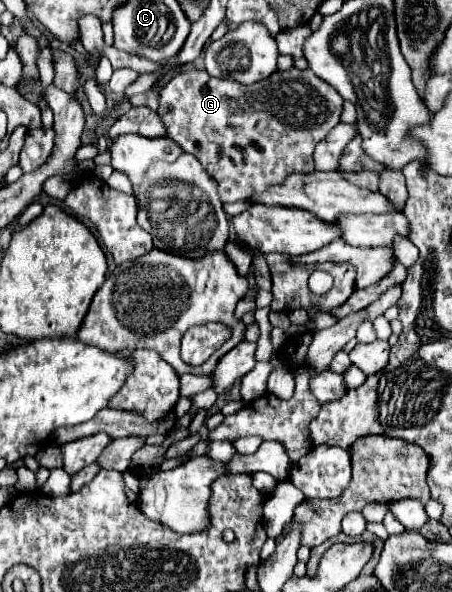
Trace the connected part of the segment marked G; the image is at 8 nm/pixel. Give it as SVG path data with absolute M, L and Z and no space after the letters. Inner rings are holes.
M205 70L177 72L161 90L159 118L167 126L167 136L185 152L191 152L217 182L223 202L247 200L253 192L263 192L271 184L281 184L293 172L313 172L311 154L315 146L341 122L343 98L331 84L317 78L311 70L275 72L267 80L253 86L243 86L235 80L213 78Z

